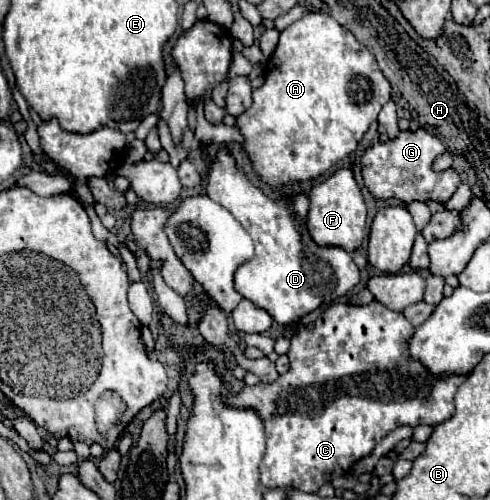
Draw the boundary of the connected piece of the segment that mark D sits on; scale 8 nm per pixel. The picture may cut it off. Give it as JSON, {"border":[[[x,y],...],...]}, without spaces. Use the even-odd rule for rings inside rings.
{"border":[[[221,149],[217,159],[211,163],[207,193],[243,225],[255,243],[255,257],[241,265],[235,273],[235,289],[257,307],[263,307],[263,311],[267,311],[279,325],[295,323],[335,295],[333,289],[337,289],[339,273],[343,279],[341,295],[349,293],[359,283],[359,269],[349,253],[341,247],[319,247],[309,237],[307,197],[297,195],[291,201],[271,201],[235,167],[235,159],[227,153],[227,149]],[[323,273],[335,273],[335,277]]]}

